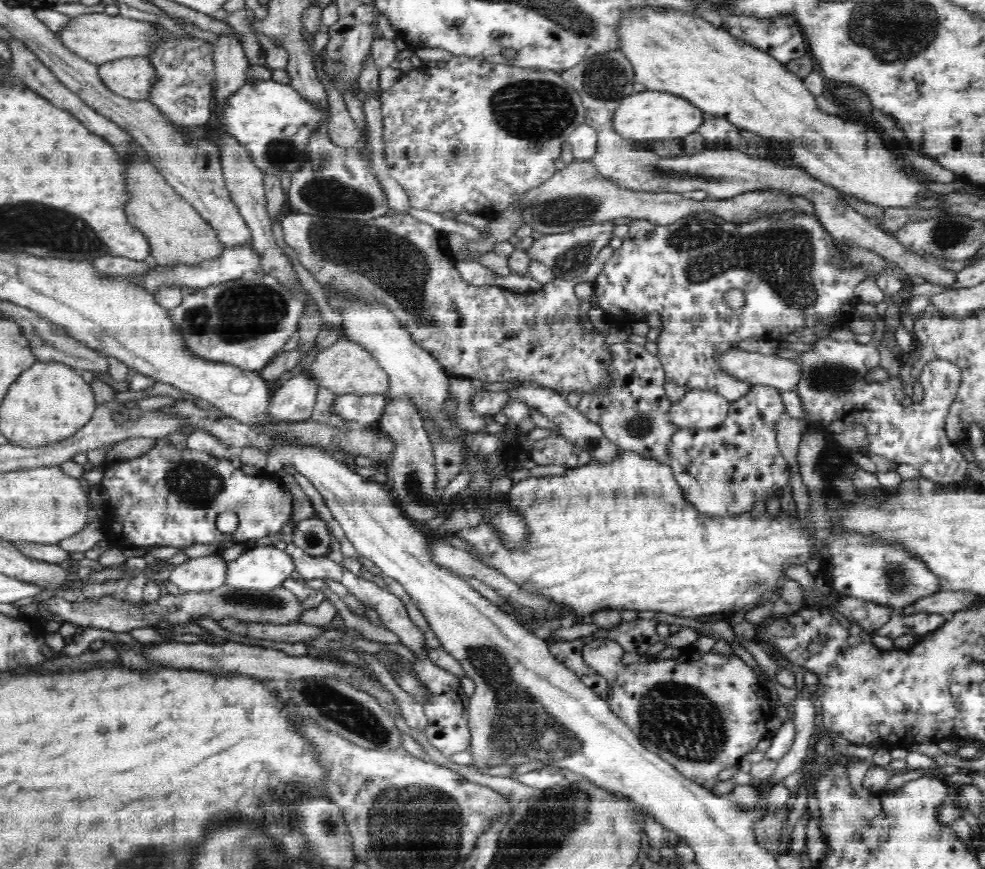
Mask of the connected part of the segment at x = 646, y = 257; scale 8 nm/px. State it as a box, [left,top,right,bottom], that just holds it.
[592,212,867,402]

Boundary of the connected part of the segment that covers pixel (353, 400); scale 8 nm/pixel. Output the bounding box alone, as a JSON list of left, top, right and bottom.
[333,394,389,428]

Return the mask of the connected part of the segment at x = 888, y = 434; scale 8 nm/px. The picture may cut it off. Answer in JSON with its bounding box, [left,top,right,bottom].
[794,337,968,484]

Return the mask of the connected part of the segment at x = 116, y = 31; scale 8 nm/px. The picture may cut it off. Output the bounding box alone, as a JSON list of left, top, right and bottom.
[62,12,155,65]

